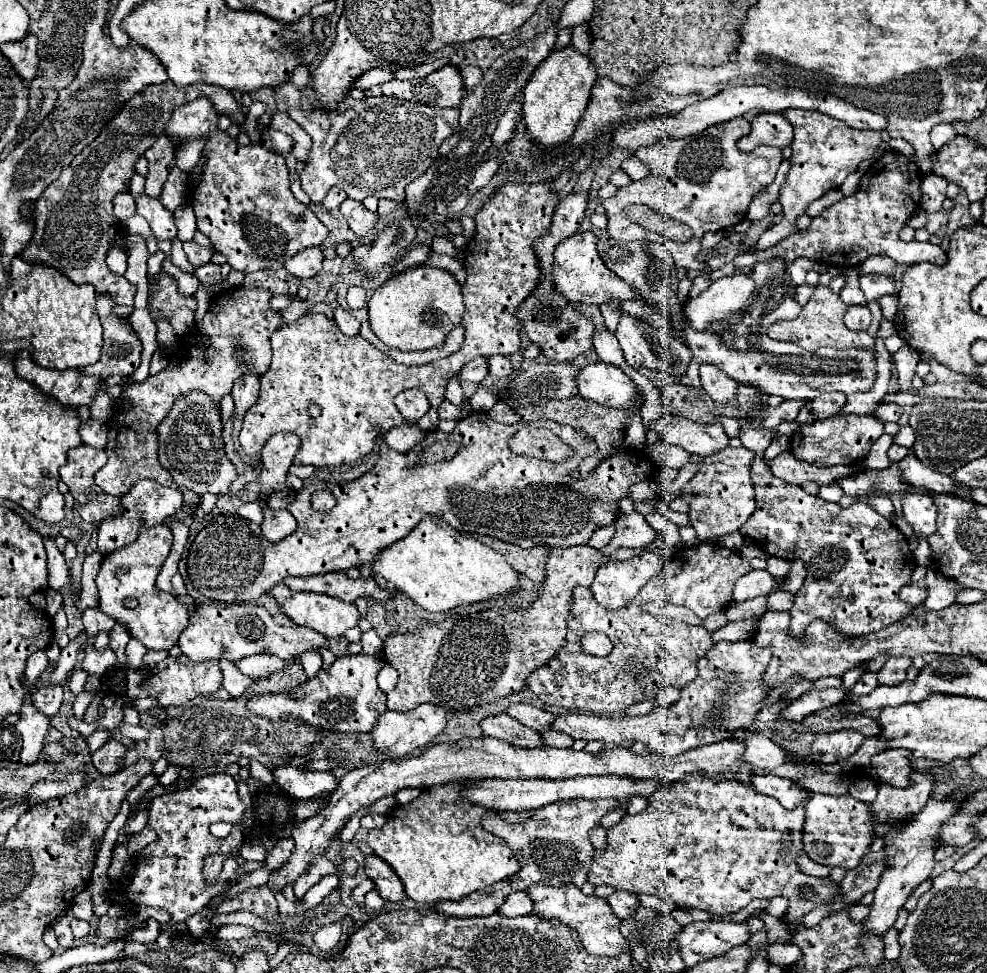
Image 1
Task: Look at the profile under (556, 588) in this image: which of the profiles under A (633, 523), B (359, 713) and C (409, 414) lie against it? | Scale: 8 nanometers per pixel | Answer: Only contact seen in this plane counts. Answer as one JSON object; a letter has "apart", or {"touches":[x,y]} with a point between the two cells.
{"A":{"touches":[626,546]},"B":{"touches":[385,657]},"C":"apart"}

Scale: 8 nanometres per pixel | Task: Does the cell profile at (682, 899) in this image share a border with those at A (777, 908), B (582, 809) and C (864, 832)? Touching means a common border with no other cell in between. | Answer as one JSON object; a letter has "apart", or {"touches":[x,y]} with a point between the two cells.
{"A":{"touches":[786,899]},"B":{"touches":[590,866]},"C":{"touches":[802,827]}}

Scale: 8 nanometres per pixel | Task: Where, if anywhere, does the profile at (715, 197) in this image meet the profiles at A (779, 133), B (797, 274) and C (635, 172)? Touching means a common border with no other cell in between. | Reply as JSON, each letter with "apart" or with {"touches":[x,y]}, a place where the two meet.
{"A":{"touches":[757,145]},"B":"apart","C":{"touches":[646,165]}}

